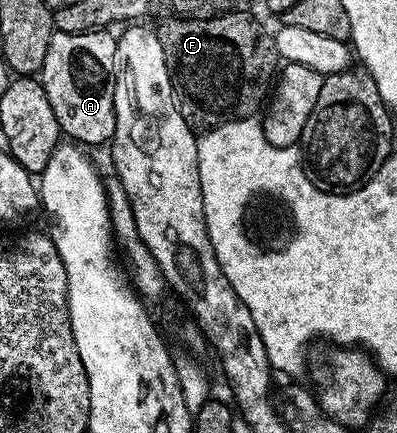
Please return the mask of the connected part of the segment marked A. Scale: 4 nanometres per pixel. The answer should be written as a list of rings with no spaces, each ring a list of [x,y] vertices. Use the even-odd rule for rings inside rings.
[[[107,30],[98,32],[86,32],[85,34],[65,34],[64,32],[54,32],[49,42],[49,50],[45,53],[45,62],[41,73],[41,83],[45,94],[49,98],[49,106],[53,106],[53,114],[57,114],[60,133],[68,141],[74,142],[79,146],[88,146],[87,144],[106,145],[115,137],[115,41],[114,35]]]

